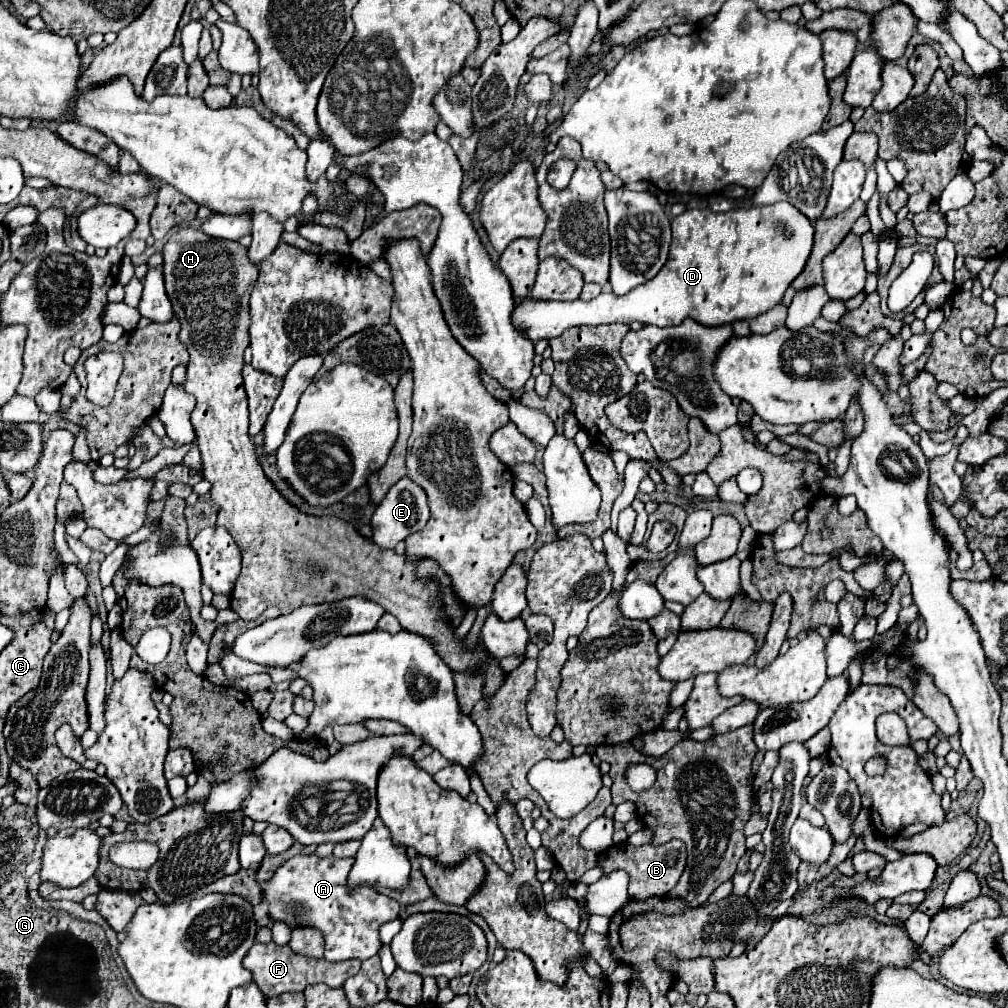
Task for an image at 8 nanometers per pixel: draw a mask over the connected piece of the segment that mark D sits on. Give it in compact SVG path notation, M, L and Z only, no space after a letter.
M777 202L773 206L752 206L749 209L740 208L739 210L729 210L729 212L713 212L713 210L685 210L683 214L675 216L671 220L671 230L673 230L673 242L671 242L671 250L669 250L669 258L665 262L665 266L659 270L659 274L649 280L647 284L641 284L637 286L633 292L629 292L627 296L621 296L617 298L613 292L601 292L597 298L585 302L585 300L573 300L573 302L545 302L545 300L523 300L517 308L517 312L513 314L513 322L517 328L523 328L525 334L535 342L539 338L553 338L553 336L559 336L561 332L565 332L569 326L581 326L581 324L613 324L613 322L621 322L621 324L631 324L631 322L643 322L643 324L655 324L655 326L675 326L675 324L681 324L685 318L693 318L705 326L719 326L719 324L729 324L737 318L745 320L745 318L755 318L763 312L767 312L769 308L777 306L787 290L787 286L797 278L797 274L801 274L807 258L809 258L809 250L813 248L813 224L811 220L801 214L793 204L789 202Z

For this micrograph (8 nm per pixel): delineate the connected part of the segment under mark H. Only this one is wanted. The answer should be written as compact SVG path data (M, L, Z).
M181 226L181 228L177 228L175 236L173 236L169 242L165 242L165 246L163 246L163 260L165 260L165 262L163 262L163 274L165 274L167 296L169 296L171 304L173 304L175 316L177 316L179 322L181 322L179 338L181 338L181 342L187 346L189 354L191 354L189 364L187 364L187 382L183 384L183 388L185 388L187 394L195 396L195 400L197 400L197 406L195 406L195 410L193 410L193 414L191 414L191 424L193 424L195 434L197 434L197 448L201 450L203 478L211 482L211 492L209 492L209 494L211 494L211 500L219 506L217 526L219 526L219 528L225 528L225 530L233 536L235 544L239 546L239 550L241 550L241 554L243 554L243 568L241 568L241 574L239 574L239 578L237 578L237 582L235 582L235 588L233 588L233 592L231 592L231 610L235 610L235 612L239 614L239 618L243 618L243 620L255 620L255 618L257 618L265 608L269 608L269 606L277 606L277 608L281 610L281 614L289 614L289 612L293 612L295 608L299 608L299 606L303 606L303 604L323 604L323 602L343 600L343 598L349 598L349 596L363 596L363 598L367 598L367 600L383 606L385 612L393 614L393 616L401 622L401 628L403 628L403 630L409 630L409 632L421 634L421 636L425 636L425 638L431 638L431 640L435 642L435 646L437 646L437 652L441 652L443 662L445 662L451 670L455 670L455 672L467 672L467 670L477 670L477 672L481 672L483 678L485 678L483 700L491 700L491 698L495 696L495 692L501 688L501 682L505 680L505 670L499 666L499 660L489 654L489 650L485 648L483 642L477 642L473 648L467 648L467 646L465 646L465 638L457 638L457 636L455 636L455 626L453 626L453 624L443 616L443 612L441 612L443 606L441 606L439 582L437 582L435 578L419 578L419 576L417 576L417 566L419 566L421 560L415 560L415 562L413 562L413 560L409 560L405 554L399 556L395 550L381 550L381 548L377 548L369 538L361 536L361 534L353 528L353 524L349 524L349 522L345 522L345 520L341 520L341 518L337 518L337 516L333 516L333 514L329 514L329 516L311 516L311 514L301 512L295 504L291 504L291 502L275 488L275 484L267 478L265 470L261 468L261 462L259 462L259 458L257 458L257 454L255 454L255 452L257 452L255 442L253 442L253 438L249 436L247 394L245 394L243 378L241 378L241 368L243 368L243 364L245 364L245 362L243 362L243 352L245 352L245 348L249 346L249 294L251 294L251 290L253 290L255 282L257 282L257 266L247 260L247 250L245 250L239 242L213 238L213 236L203 234L199 228L195 230L195 228L191 228L191 226L189 226L189 228L187 228L187 226Z

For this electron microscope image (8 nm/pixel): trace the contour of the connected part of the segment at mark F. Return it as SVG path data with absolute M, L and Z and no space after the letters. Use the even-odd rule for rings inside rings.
M255 942L251 946L251 950L247 952L243 966L253 972L253 982L257 982L261 992L267 998L271 998L271 996L279 996L283 992L303 992L305 986L317 984L317 982L323 982L331 988L341 988L349 976L353 976L361 970L361 960L355 960L355 958L343 960L343 962L329 962L325 958L315 960L311 956L303 956L303 954L293 952L287 944L279 946L275 942L267 942L267 944Z

